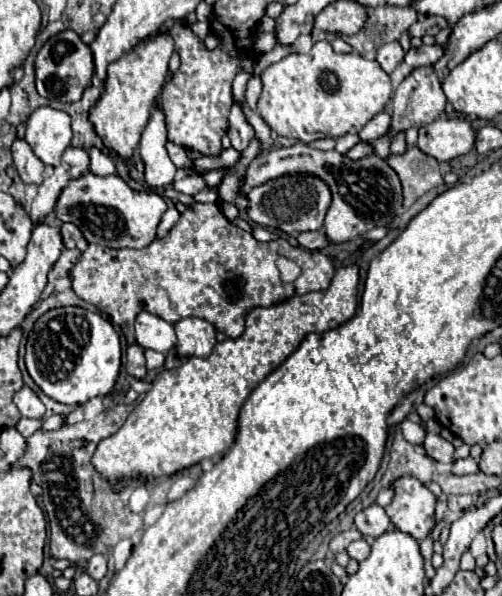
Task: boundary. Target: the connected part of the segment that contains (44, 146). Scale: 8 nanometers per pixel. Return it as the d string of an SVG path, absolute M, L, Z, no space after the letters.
M52 107L36 109L26 121L24 139L44 165L58 167L60 155L64 153L72 139L68 113L56 111Z

